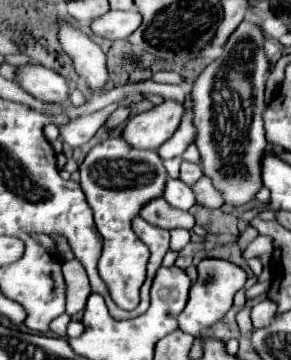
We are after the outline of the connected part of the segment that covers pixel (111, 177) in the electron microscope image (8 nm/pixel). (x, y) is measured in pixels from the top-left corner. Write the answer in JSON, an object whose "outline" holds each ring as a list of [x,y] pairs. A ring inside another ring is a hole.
{"outline":[[[117,136],[93,146],[79,166],[79,172],[81,188],[93,210],[95,226],[103,236],[99,274],[105,280],[113,302],[123,310],[133,310],[139,304],[139,288],[145,282],[149,248],[133,234],[131,220],[137,216],[143,204],[163,194],[167,178],[163,160],[155,150],[135,150]]]}

